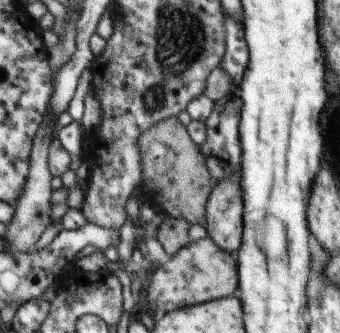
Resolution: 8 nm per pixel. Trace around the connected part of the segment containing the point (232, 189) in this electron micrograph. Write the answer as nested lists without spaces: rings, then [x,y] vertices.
[[[240,171],[217,180],[206,206],[208,238],[222,252],[235,254],[242,238],[242,188]]]

